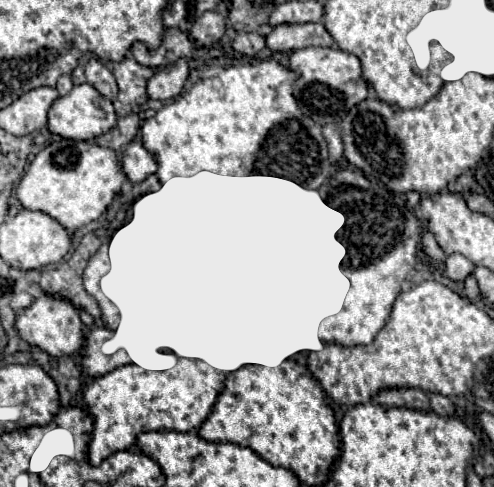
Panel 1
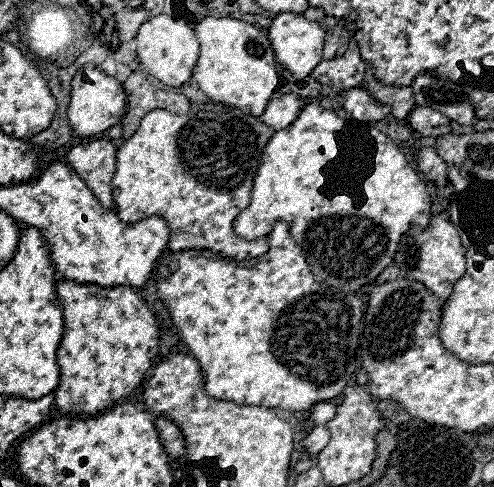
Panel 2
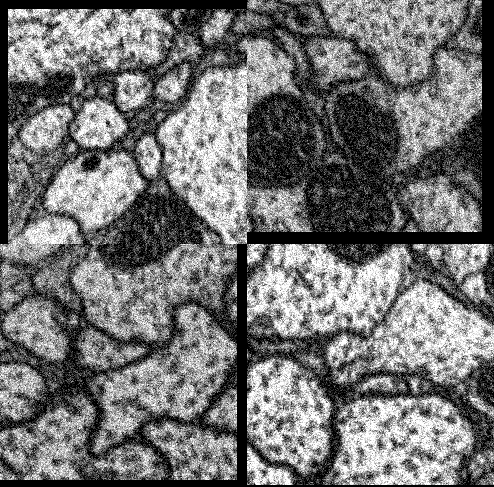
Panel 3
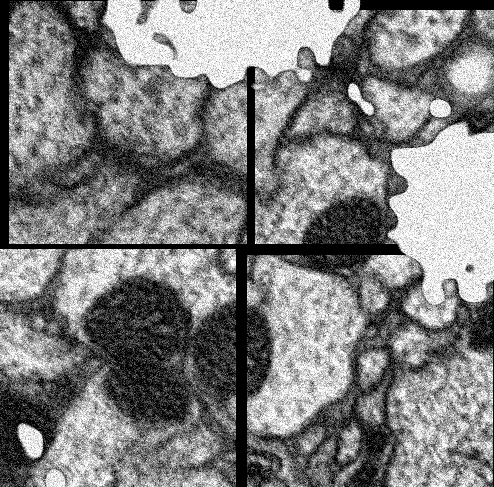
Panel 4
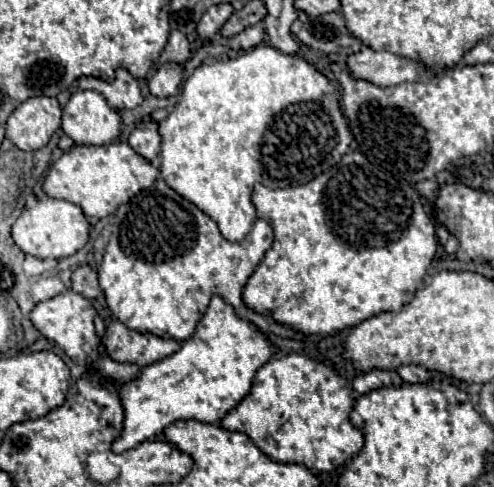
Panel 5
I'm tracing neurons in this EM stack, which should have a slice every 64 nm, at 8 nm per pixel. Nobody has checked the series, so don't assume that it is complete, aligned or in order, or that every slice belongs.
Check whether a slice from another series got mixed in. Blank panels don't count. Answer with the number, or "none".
none

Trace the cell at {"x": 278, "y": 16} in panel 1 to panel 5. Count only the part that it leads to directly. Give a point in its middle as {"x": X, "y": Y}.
{"x": 314, "y": 3}

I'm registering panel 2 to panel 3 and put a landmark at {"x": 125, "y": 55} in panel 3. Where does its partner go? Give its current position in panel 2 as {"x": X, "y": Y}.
{"x": 372, "y": 46}

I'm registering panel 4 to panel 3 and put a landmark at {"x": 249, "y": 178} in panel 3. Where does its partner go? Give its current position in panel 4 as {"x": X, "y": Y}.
{"x": 252, "y": 307}

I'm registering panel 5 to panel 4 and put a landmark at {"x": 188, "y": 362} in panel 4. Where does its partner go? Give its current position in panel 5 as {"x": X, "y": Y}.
{"x": 337, "y": 152}

